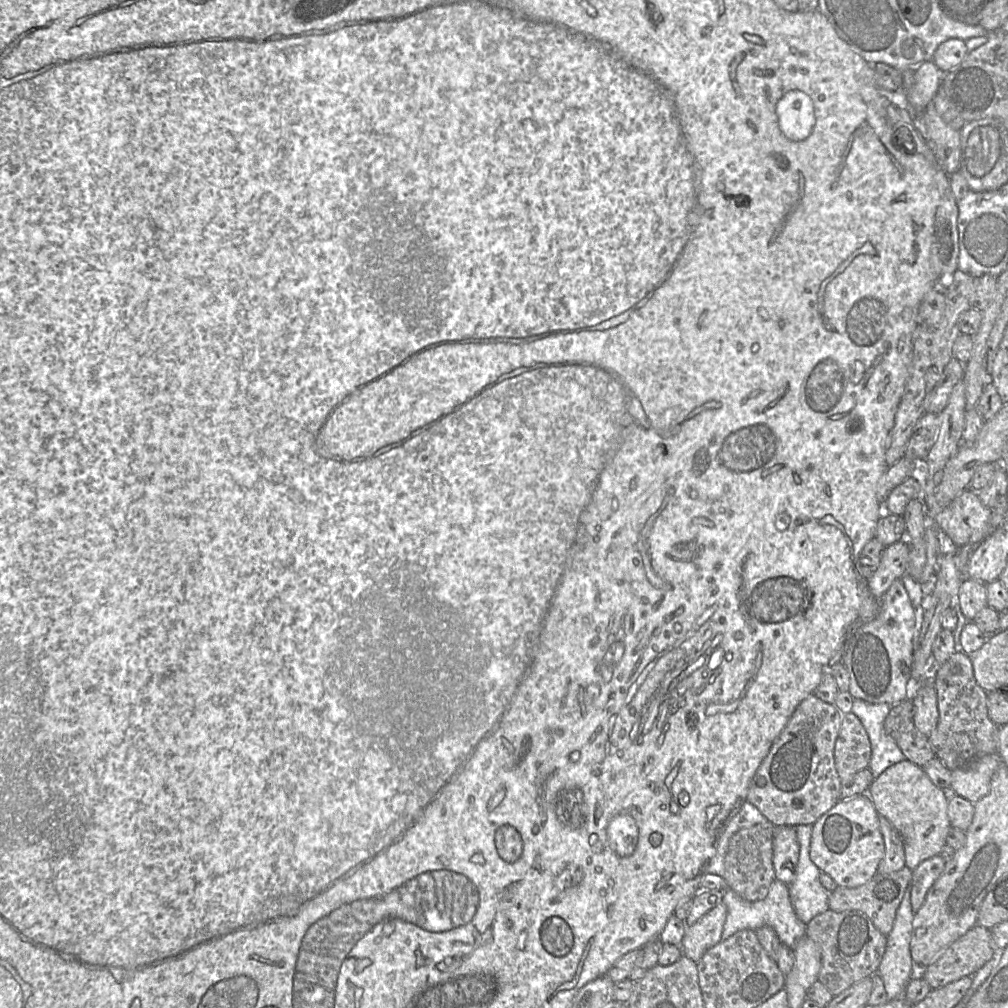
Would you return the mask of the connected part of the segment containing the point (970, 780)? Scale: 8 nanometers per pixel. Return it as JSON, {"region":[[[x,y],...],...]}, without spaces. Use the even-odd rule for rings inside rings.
{"region":[[[998,753],[985,754],[951,771],[950,787],[975,804],[990,791],[991,779],[1001,764]]]}

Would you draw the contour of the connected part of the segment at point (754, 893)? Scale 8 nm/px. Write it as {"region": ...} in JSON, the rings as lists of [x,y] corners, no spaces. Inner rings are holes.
{"region":[[[754,825],[740,829],[730,838],[724,858],[723,878],[729,889],[747,901],[756,902],[767,896],[769,887],[775,880],[771,828]]]}

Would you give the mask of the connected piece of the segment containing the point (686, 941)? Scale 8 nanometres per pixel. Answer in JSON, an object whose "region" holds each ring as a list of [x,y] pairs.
{"region":[[[721,903],[695,924],[686,926],[680,945],[683,955],[698,963],[707,950],[720,942],[726,917],[727,907]]]}

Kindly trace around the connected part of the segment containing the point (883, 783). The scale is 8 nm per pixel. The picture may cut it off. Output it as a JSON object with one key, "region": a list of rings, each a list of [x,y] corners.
{"region":[[[907,759],[888,767],[874,779],[868,789],[868,795],[878,815],[885,817],[901,835],[904,844],[905,866],[913,871],[924,860],[940,854],[951,827],[947,815],[948,801],[942,789],[933,784],[921,767]]]}

